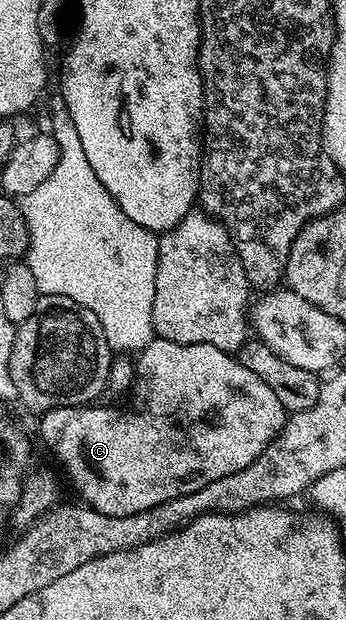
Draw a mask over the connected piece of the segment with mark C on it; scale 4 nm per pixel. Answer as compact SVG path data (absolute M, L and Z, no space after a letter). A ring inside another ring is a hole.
M154 339L143 347L143 351L138 353L134 361L135 382L133 391L130 393L131 405L128 408L95 408L99 406L80 406L78 408L54 408L42 413L39 420L39 436L47 443L47 448L59 459L61 467L67 471L67 476L71 479L71 484L75 487L75 492L80 501L86 507L97 510L101 514L110 516L124 516L125 514L137 514L149 510L153 506L161 506L170 500L181 498L185 494L193 494L201 490L201 486L209 486L209 482L217 482L217 478L225 478L237 470L245 470L249 462L253 462L279 436L279 431L283 428L283 423L288 418L288 411L277 402L277 394L253 374L253 370L245 367L232 353L222 352L217 346L208 344L182 344L172 340Z

